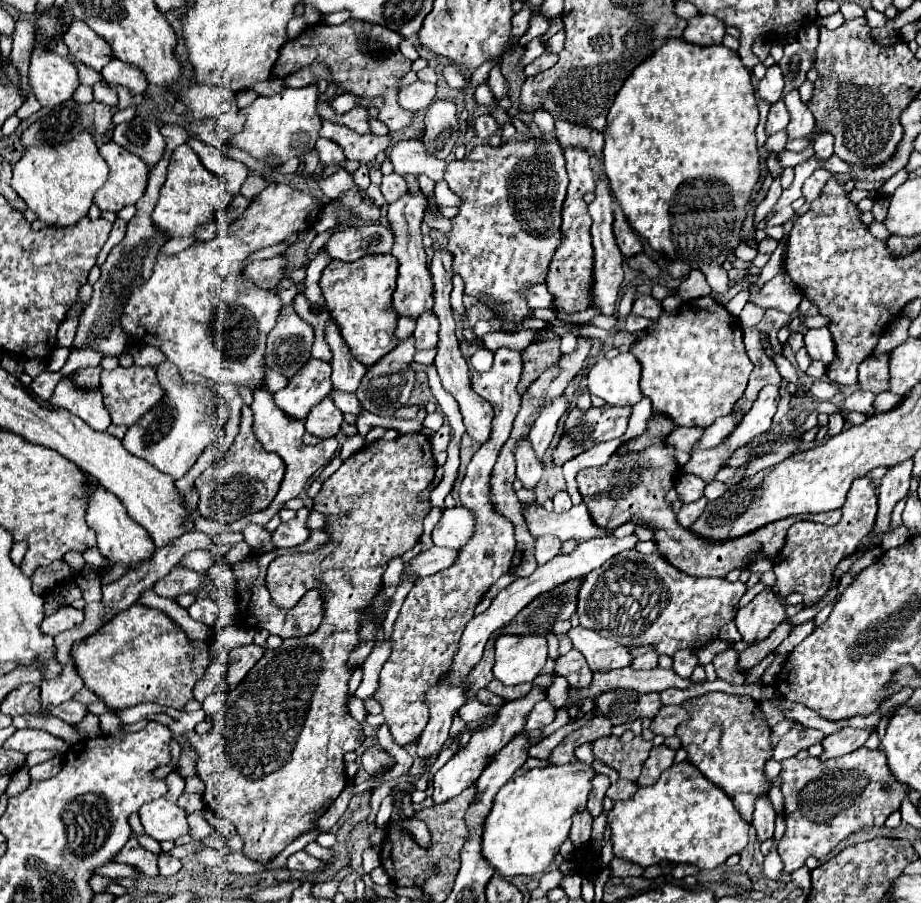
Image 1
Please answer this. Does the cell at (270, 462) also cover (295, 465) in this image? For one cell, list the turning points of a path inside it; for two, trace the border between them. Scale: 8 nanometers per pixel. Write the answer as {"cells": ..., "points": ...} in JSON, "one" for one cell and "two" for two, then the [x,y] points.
{"cells":"two","points":[[271,502],[275,499],[282,484],[285,475],[285,463],[276,452],[264,449],[264,446],[256,439],[253,427]]}

